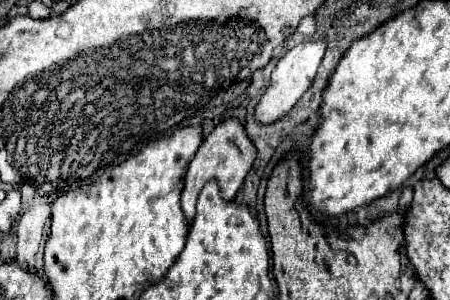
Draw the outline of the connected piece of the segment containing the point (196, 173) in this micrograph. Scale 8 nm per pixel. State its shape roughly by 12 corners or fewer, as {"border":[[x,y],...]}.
{"border":[[236,117],[204,139],[188,165],[182,209],[194,219],[204,183],[234,199],[256,147]]}

